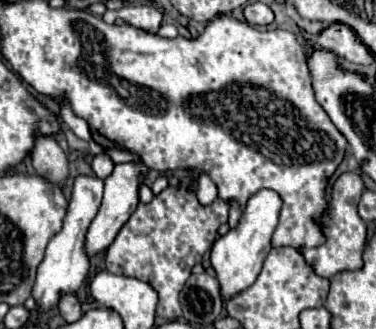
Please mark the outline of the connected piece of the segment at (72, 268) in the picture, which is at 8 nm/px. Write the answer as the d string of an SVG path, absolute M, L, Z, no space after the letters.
M76 176L74 178L74 186L72 186L72 194L68 200L68 210L62 222L60 232L48 242L46 248L46 256L42 260L42 264L38 266L38 276L36 276L36 284L32 290L32 298L36 300L38 312L48 312L54 306L58 306L58 300L62 294L74 294L86 274L88 274L88 256L84 252L84 236L86 230L90 226L90 222L94 220L98 208L100 208L100 200L102 200L102 180L96 176Z

